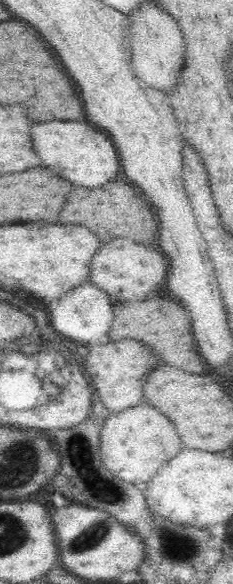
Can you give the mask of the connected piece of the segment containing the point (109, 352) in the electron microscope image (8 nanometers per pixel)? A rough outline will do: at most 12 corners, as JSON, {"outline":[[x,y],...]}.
{"outline":[[139,341],[89,347],[87,379],[111,411],[143,397],[155,357]]}

